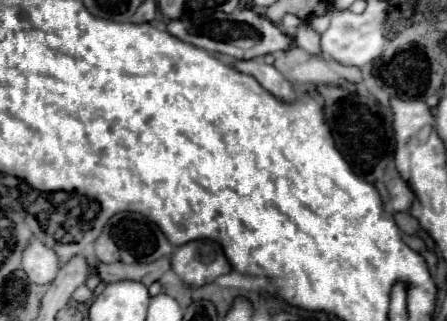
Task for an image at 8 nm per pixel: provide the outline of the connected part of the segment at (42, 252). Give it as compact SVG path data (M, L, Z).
M35 239L25 247L21 257L21 267L31 283L47 285L55 279L59 271L59 257L55 257L53 249L47 249L47 245Z

